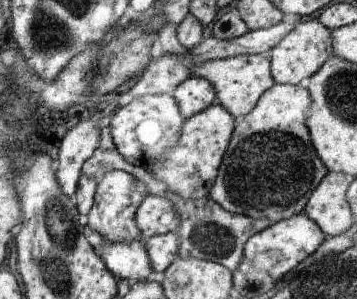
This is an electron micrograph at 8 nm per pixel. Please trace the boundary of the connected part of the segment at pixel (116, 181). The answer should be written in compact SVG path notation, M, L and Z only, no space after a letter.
M124 170L107 173L98 183L96 199L90 214L85 219L89 228L101 236L103 241L129 241L129 239L143 240L143 233L137 225L139 207L150 195L147 185Z

